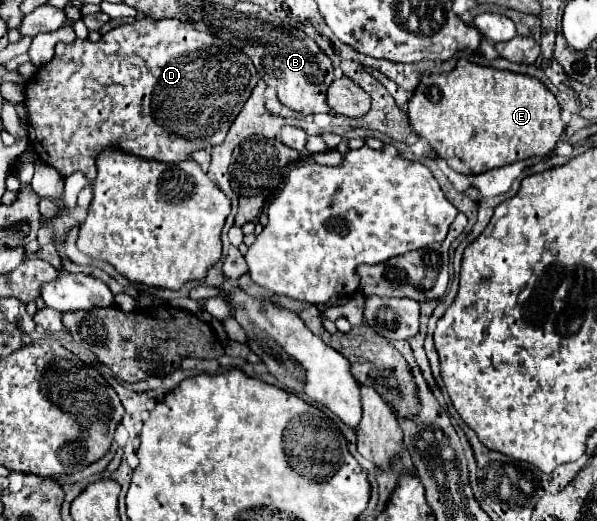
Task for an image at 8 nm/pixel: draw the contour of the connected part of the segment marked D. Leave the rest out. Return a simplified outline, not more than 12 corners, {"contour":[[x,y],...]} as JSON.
{"contour":[[180,19],[56,45],[30,145],[96,179],[108,147],[180,163],[260,75]]}

